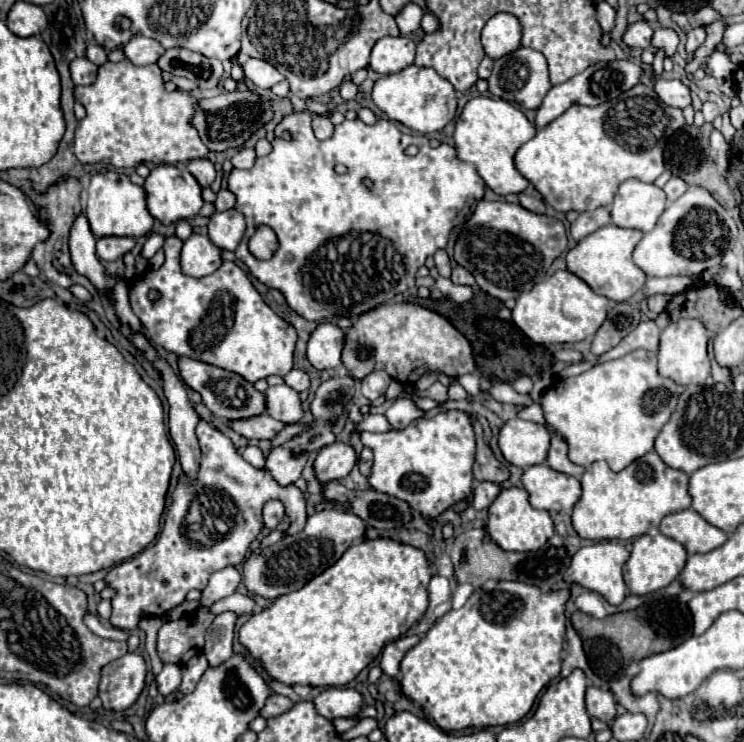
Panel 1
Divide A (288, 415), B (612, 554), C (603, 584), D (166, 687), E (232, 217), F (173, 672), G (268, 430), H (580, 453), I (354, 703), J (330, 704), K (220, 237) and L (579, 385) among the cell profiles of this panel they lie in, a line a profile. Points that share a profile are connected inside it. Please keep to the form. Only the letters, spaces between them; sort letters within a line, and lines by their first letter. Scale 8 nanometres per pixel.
A
B C
D F
E K
G
H L
I J

